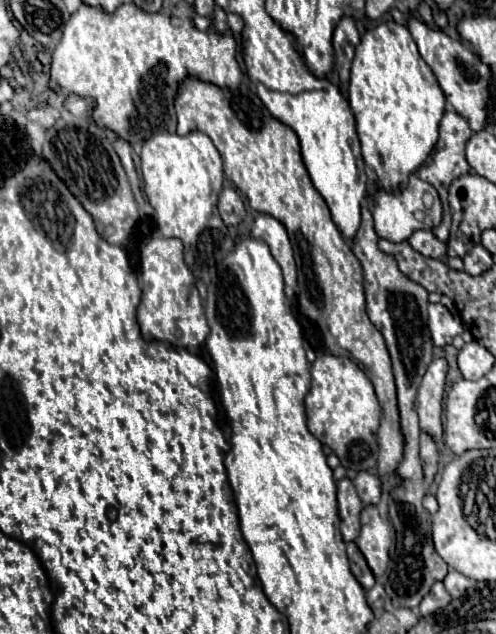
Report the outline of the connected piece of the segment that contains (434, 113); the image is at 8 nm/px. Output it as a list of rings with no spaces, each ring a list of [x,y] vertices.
[[[383,20],[361,36],[351,64],[349,106],[357,120],[357,136],[361,142],[361,154],[365,164],[375,170],[379,184],[387,192],[401,192],[407,186],[409,174],[417,170],[431,154],[439,138],[439,122],[445,112],[443,90],[439,88],[431,68],[419,56],[417,44],[413,42],[407,26],[397,24],[393,20]]]

